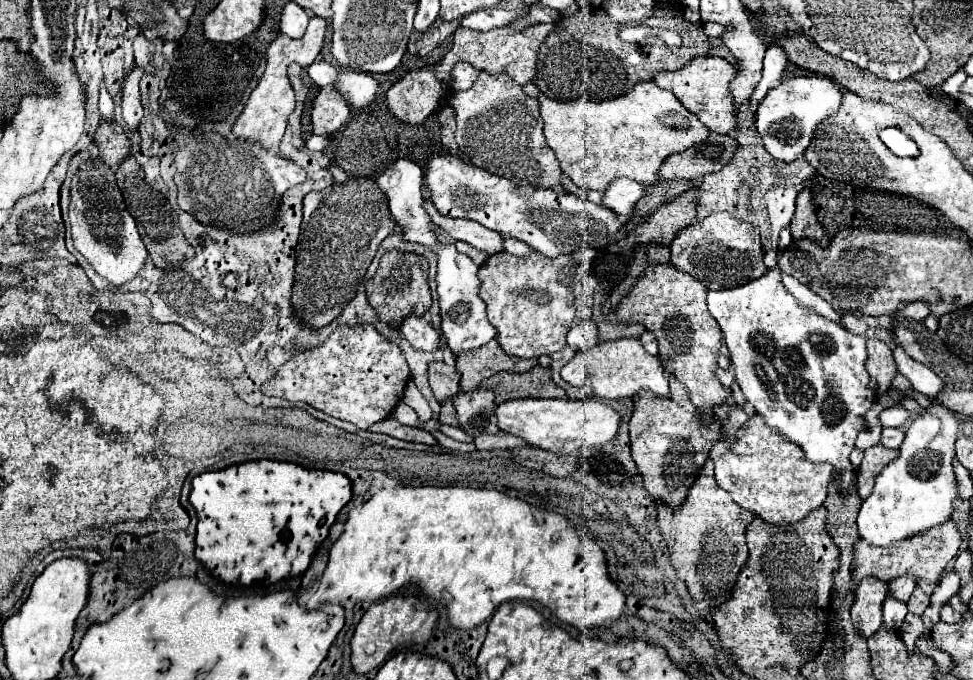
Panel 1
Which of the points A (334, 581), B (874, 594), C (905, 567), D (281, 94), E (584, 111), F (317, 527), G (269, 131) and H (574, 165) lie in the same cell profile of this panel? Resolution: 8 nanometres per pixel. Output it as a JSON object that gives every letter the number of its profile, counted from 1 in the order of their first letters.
{"A":1,"B":2,"C":3,"D":4,"E":5,"F":6,"G":4,"H":5}

